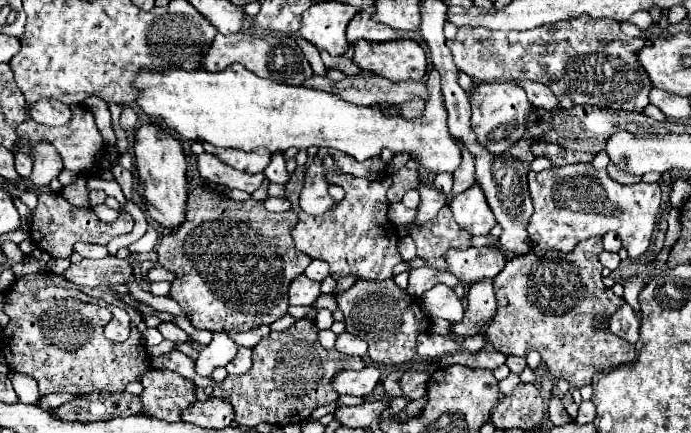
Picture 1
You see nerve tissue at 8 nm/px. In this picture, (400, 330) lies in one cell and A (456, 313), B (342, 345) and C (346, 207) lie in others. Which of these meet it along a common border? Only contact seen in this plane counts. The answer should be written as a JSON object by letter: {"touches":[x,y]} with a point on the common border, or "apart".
{"A":{"touches":[424,310]},"B":{"touches":[358,338]},"C":{"touches":[374,279]}}

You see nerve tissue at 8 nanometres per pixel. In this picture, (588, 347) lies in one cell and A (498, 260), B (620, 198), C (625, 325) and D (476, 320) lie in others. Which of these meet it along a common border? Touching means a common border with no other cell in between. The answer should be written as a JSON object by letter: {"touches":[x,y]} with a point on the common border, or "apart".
{"A":{"touches":[501,269]},"B":{"touches":[562,251]},"C":{"touches":[619,336]},"D":{"touches":[496,305]}}

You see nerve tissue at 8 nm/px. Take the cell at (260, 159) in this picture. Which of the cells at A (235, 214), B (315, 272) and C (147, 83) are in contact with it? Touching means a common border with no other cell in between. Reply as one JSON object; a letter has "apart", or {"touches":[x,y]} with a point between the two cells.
{"A":"apart","B":"apart","C":{"touches":[237,148]}}

